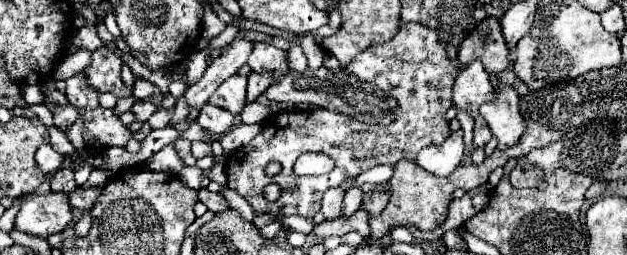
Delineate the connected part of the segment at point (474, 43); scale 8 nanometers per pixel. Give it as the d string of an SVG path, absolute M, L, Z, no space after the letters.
M486 18L484 22L478 24L478 28L460 44L458 50L458 62L460 68L480 60L488 74L496 76L502 70L508 68L508 46L502 36L502 26L500 20L496 18Z

